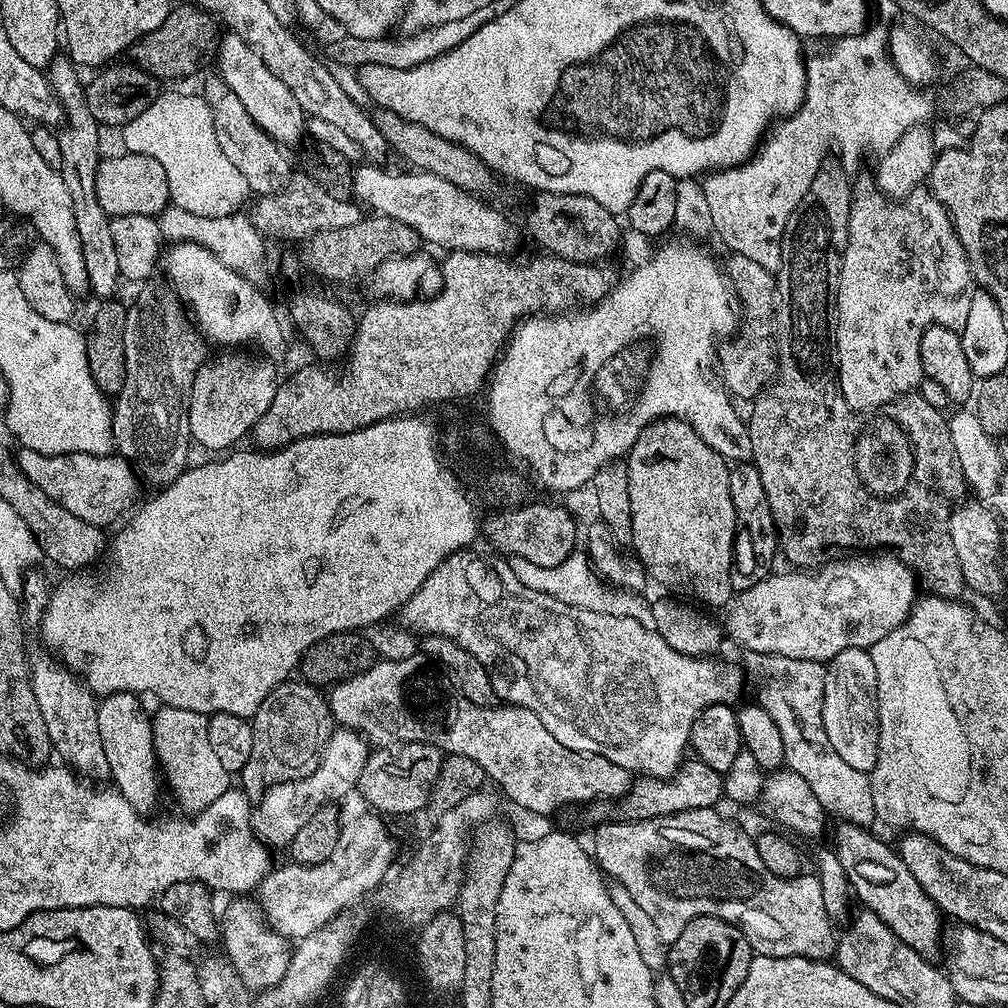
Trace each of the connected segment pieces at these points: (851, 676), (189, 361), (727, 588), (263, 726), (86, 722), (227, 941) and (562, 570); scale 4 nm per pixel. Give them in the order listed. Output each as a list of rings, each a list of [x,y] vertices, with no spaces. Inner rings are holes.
[[[867,648],[842,650],[834,659],[827,661],[826,682],[822,694],[822,722],[830,746],[854,770],[872,773],[878,762],[878,678],[874,674],[874,662]]]
[[[148,292],[126,314],[124,381],[112,409],[115,451],[155,486],[173,484],[189,467],[188,444],[193,439],[188,403],[194,378],[206,359],[205,341],[198,338],[181,301],[169,296]]]
[[[665,416],[663,420],[655,420],[653,424],[648,424],[646,430],[642,430],[642,434],[638,434],[634,446],[627,454],[626,463],[628,466],[628,489],[630,490],[630,510],[628,511],[630,537],[632,536],[632,544],[636,547],[636,556],[640,559],[645,570],[662,587],[669,588],[667,590],[669,593],[679,594],[697,605],[712,609],[722,607],[728,599],[729,603],[734,596],[734,589],[730,582],[730,570],[732,569],[732,547],[736,541],[736,515],[734,514],[734,502],[730,502],[730,482],[728,481],[729,461],[725,460],[723,456],[719,456],[710,446],[706,446],[706,442],[702,442],[702,438],[686,421],[680,420],[676,416]]]
[[[289,678],[278,685],[267,696],[266,702],[256,705],[250,723],[254,734],[254,746],[250,746],[250,758],[246,758],[246,766],[238,773],[239,787],[249,794],[260,794],[264,789],[272,788],[275,784],[287,780],[301,780],[314,774],[326,750],[326,742],[334,731],[332,711],[328,709],[325,693],[317,685],[307,683],[300,678]]]
[[[37,646],[27,653],[28,674],[32,678],[34,698],[38,698],[38,707],[42,709],[42,718],[46,721],[46,734],[50,734],[50,742],[55,755],[61,756],[63,763],[88,782],[104,782],[110,777],[110,762],[106,762],[106,754],[102,750],[102,738],[98,734],[97,697],[88,689],[87,683],[72,669],[67,668],[51,651]]]
[[[248,896],[235,897],[221,913],[218,930],[224,944],[223,953],[238,971],[238,976],[249,991],[261,992],[272,988],[285,976],[289,965],[291,947],[283,936],[262,921],[259,903]]]
[[[577,550],[566,558],[558,566],[537,566],[526,558],[511,557],[508,560],[510,570],[514,572],[514,578],[522,582],[522,586],[530,586],[530,590],[538,590],[538,594],[550,594],[558,598],[558,602],[566,602],[570,606],[578,606],[582,610],[594,610],[598,614],[614,614],[615,616],[625,616],[634,618],[634,622],[639,624],[649,623],[649,601],[644,601],[642,597],[635,596],[632,590],[620,588],[607,588],[604,584],[599,584],[592,577],[593,569],[590,567],[590,560],[583,551]]]

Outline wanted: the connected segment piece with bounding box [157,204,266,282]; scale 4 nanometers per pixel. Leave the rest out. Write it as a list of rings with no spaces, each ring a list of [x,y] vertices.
[[[169,204],[157,216],[161,237],[169,243],[188,243],[202,246],[210,250],[223,265],[230,266],[253,282],[260,282],[264,276],[264,260],[266,258],[266,244],[263,236],[253,226],[251,217],[239,212],[221,218],[207,218],[200,214],[193,214],[188,210]]]

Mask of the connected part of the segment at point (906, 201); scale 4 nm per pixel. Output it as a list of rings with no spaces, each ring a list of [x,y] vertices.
[[[871,175],[860,176],[851,185],[852,205],[848,215],[848,241],[844,247],[844,255],[838,269],[834,285],[834,367],[836,378],[840,386],[842,398],[852,409],[853,413],[860,414],[867,408],[880,408],[883,404],[891,405],[905,396],[907,392],[919,389],[921,380],[925,379],[922,358],[920,357],[920,343],[922,334],[930,326],[946,326],[962,330],[966,326],[966,318],[970,315],[970,302],[974,291],[974,279],[971,264],[964,252],[962,242],[952,224],[948,210],[941,206],[938,198],[928,190],[917,190],[902,200],[893,202],[876,187],[876,181]]]

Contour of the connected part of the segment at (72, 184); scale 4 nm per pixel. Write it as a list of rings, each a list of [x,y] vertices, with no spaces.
[[[61,54],[49,68],[46,68],[48,85],[64,111],[64,120],[68,129],[59,133],[62,146],[62,162],[59,166],[60,176],[66,182],[66,190],[70,190],[72,209],[74,210],[74,226],[78,226],[78,242],[82,242],[82,258],[86,258],[86,274],[88,288],[96,298],[112,298],[117,295],[116,283],[122,277],[118,270],[118,254],[114,247],[114,237],[110,234],[110,217],[103,212],[101,203],[95,197],[95,172],[102,159],[100,152],[100,133],[102,128],[96,123],[84,97],[85,81],[80,81],[71,59]]]

